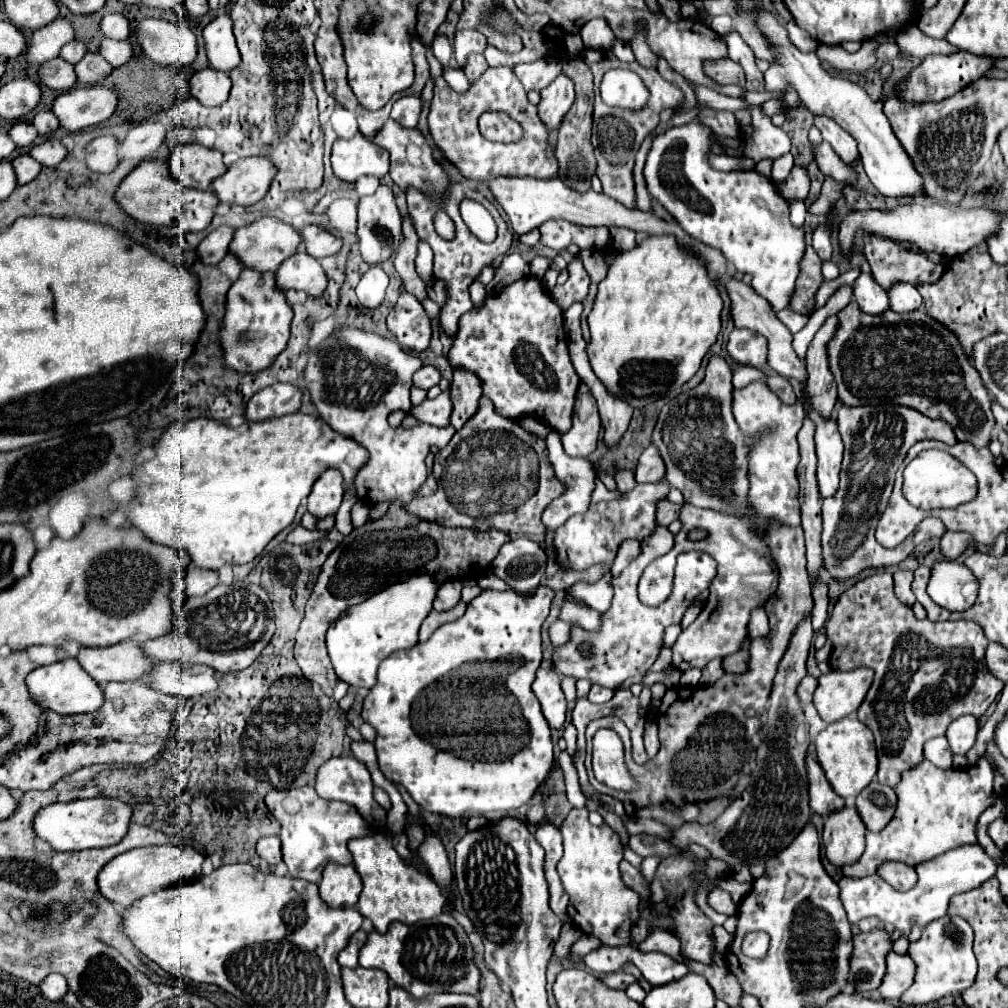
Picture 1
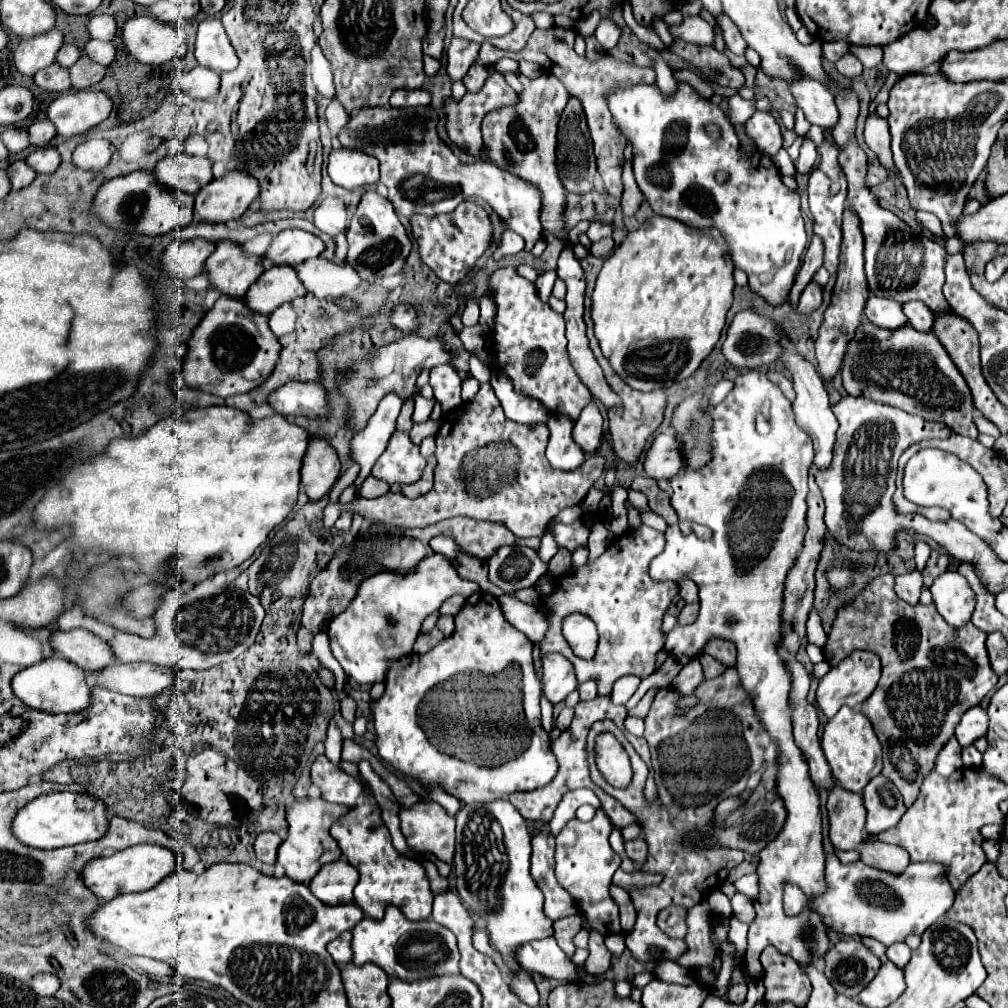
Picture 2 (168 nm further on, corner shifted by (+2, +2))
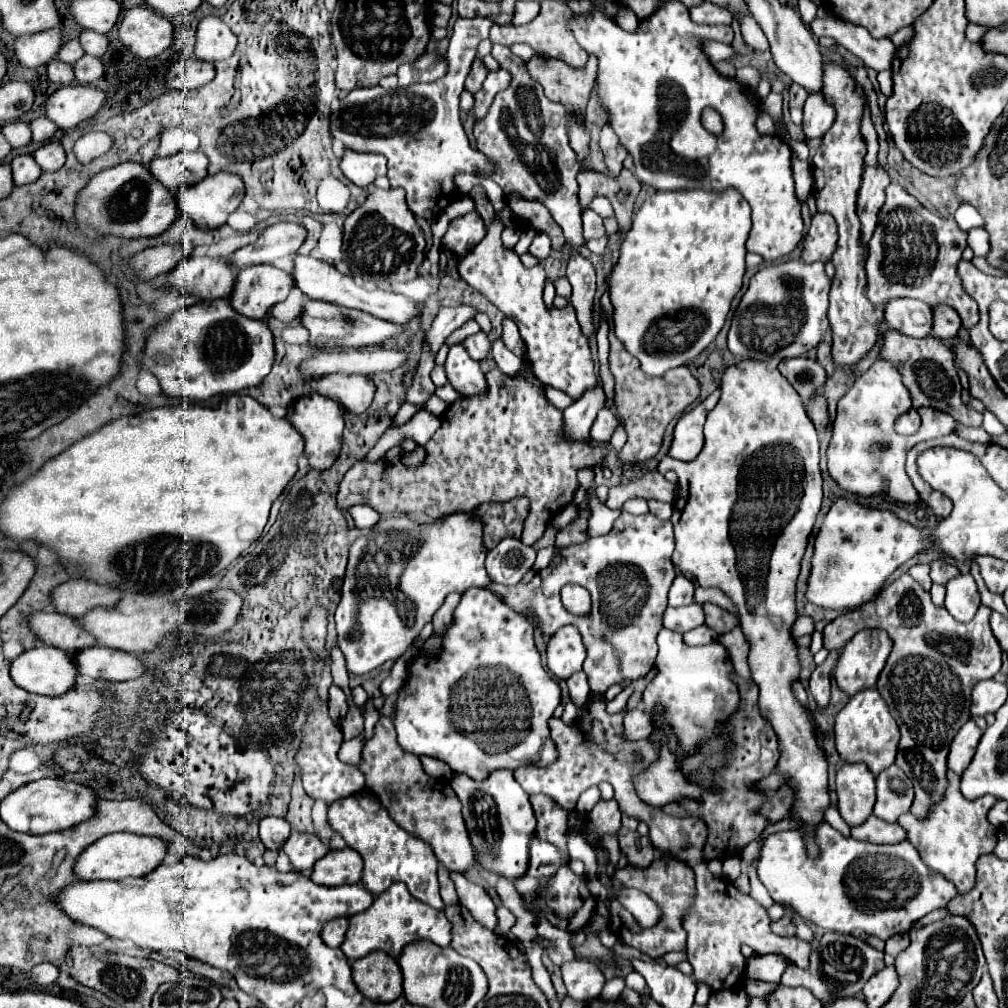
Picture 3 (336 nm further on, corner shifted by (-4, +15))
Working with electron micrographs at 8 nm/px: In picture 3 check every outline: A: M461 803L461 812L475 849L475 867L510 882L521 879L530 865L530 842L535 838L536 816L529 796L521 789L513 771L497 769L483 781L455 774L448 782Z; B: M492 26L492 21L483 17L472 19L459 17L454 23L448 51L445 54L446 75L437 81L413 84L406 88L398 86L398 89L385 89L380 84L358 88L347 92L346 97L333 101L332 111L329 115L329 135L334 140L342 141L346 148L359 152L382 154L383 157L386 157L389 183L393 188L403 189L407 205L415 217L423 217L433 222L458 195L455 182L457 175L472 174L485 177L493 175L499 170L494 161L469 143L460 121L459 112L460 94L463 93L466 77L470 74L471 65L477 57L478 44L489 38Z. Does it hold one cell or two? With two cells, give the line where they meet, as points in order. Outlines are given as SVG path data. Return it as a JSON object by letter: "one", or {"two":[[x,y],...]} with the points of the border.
{"A":"one","B":"one"}

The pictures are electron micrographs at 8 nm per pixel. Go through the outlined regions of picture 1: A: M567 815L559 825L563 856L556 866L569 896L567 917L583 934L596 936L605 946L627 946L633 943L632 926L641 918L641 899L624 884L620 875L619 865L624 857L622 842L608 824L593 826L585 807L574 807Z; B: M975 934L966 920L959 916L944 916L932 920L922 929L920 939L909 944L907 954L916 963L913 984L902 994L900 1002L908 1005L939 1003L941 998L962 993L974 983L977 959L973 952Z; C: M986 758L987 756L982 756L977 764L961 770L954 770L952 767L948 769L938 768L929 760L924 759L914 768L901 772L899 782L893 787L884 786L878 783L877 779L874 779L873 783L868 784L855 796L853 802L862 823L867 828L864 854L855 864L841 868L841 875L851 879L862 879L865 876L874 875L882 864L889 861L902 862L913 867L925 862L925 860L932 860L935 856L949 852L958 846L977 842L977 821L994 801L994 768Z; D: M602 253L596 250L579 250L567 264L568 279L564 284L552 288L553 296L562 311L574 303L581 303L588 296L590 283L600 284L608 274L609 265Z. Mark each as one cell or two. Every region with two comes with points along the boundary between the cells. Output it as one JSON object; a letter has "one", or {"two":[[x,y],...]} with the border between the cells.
{"A":"one","B":"one","C":{"two":[[893,787],[892,789],[896,796],[893,815],[878,831],[867,831]]},"D":{"two":[[578,254],[581,265],[587,272],[591,282]]}}

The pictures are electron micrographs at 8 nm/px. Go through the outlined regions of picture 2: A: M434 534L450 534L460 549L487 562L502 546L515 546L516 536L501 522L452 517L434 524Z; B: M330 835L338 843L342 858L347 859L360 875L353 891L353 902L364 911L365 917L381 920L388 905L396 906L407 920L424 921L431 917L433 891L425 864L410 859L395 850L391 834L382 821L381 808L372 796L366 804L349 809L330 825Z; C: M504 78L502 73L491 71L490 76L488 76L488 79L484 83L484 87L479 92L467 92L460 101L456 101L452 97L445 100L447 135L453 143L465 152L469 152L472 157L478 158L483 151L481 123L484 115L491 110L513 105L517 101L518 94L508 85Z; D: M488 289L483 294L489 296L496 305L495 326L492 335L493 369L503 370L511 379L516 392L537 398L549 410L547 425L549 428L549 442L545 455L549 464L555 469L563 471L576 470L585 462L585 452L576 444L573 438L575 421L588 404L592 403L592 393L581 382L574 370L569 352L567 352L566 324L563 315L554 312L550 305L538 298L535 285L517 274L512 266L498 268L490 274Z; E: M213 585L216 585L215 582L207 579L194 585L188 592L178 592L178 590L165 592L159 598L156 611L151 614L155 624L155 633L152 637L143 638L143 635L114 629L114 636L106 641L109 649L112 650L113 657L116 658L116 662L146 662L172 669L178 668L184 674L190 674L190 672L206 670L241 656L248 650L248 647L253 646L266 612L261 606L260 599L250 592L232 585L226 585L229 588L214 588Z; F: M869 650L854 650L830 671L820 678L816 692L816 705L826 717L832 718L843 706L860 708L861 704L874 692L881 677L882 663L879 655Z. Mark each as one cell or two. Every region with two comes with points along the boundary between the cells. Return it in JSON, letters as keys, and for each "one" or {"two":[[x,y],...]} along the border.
{"A":"one","B":"one","C":"one","D":{"two":[[551,413],[564,413],[574,421]]},"E":"one","F":"one"}

